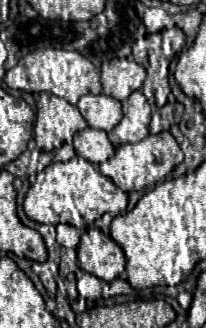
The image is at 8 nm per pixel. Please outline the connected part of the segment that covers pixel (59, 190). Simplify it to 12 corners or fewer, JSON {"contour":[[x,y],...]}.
{"contour":[[74,156],[38,172],[24,212],[86,228],[128,194]]}

